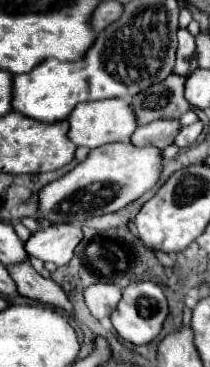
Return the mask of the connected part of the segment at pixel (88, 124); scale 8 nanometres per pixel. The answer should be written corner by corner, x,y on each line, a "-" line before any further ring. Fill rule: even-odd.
107,98
107,100
77,104
77,108
73,110
73,116
69,116
69,124
71,124
69,138
71,142
75,142
75,146
99,148
111,142
127,142
131,134
137,130
137,116
127,100

